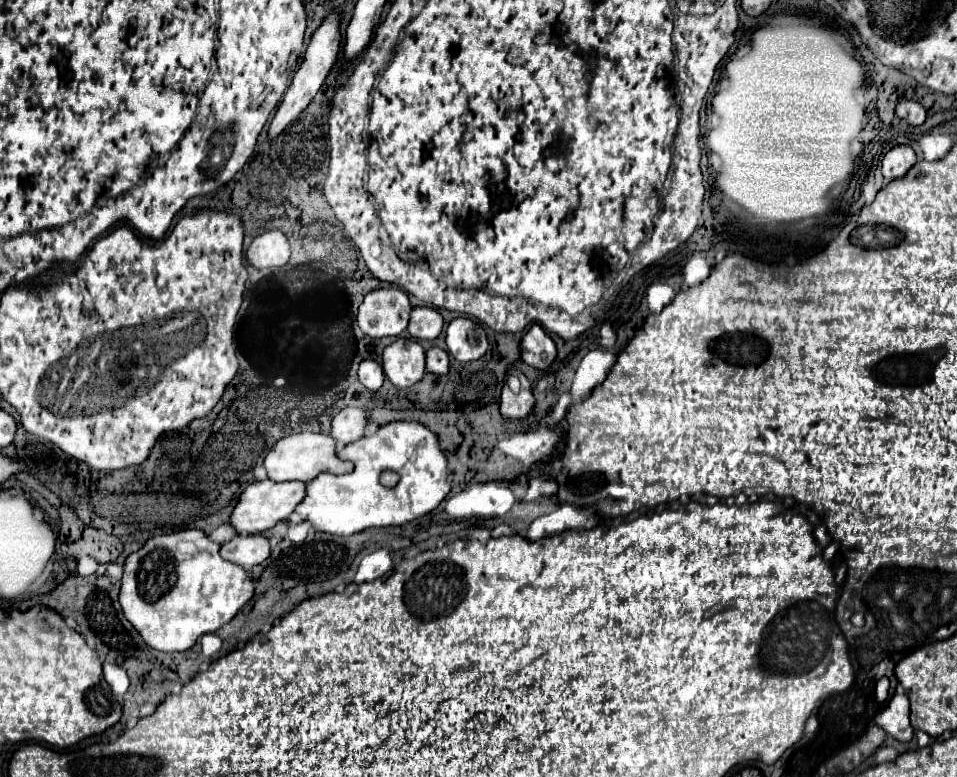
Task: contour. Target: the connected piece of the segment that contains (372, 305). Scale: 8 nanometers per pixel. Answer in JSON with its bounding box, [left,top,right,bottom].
[356,289,412,337]

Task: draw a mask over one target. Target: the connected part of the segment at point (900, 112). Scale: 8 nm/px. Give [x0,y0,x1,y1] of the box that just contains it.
[896,101,926,127]

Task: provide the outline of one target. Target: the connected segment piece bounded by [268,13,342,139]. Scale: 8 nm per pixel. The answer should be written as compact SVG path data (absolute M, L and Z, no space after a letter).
M330 13L330 15L322 21L322 25L312 33L312 39L310 39L310 43L308 43L308 47L306 47L306 53L304 53L304 61L302 61L300 69L294 73L292 83L290 83L288 91L284 93L284 99L282 99L282 103L280 103L280 107L278 107L272 123L270 123L270 131L268 131L270 139L278 137L278 135L286 129L286 125L288 125L290 121L294 121L294 119L308 107L308 103L314 99L314 95L316 95L316 93L320 91L320 87L324 85L328 73L332 71L332 67L334 67L336 61L338 61L340 43L342 43L340 23L342 23L340 13Z

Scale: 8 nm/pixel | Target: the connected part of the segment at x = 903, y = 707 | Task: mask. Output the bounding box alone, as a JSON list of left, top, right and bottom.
[876,693,914,743]

